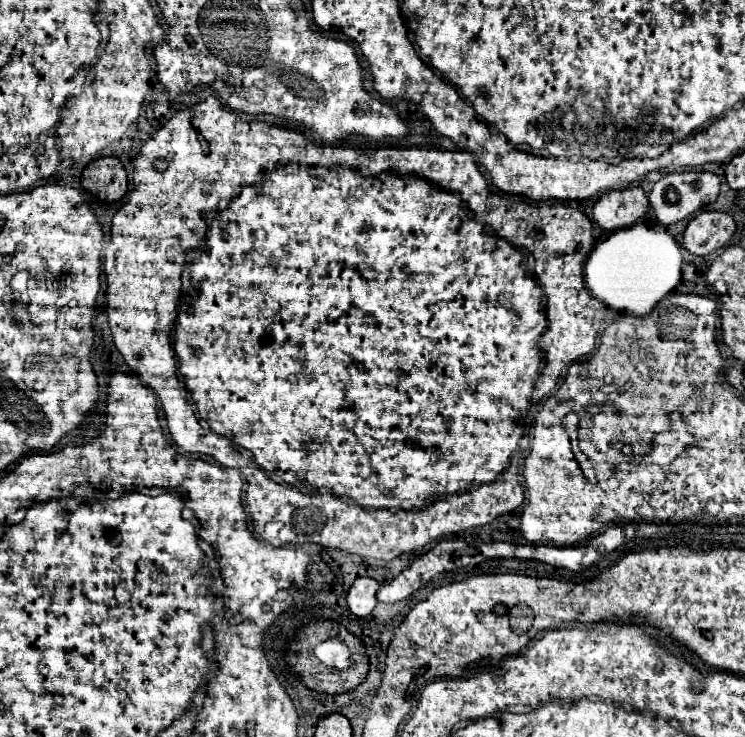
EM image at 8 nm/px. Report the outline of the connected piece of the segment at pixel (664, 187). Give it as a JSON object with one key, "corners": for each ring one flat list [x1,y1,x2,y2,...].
{"corners":[[707,171,673,173,673,175,665,175,661,181,657,181,653,185,653,189,649,193,649,201,651,201,651,207,657,215,657,219,663,225,671,225,671,223,677,223,677,221,689,217,691,213,715,203,717,195,719,195,719,185,721,185,721,179,715,173,707,173]]}

